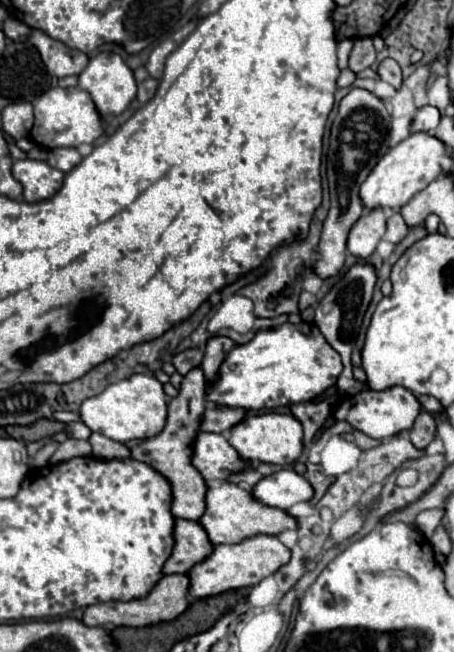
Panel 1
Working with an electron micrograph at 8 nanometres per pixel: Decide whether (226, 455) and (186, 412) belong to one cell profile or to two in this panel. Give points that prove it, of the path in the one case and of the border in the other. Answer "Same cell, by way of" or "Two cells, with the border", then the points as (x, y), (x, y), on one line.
Two cells, with the border (201, 431), (194, 442), (192, 464), (200, 471), (200, 474), (202, 474), (208, 484)

